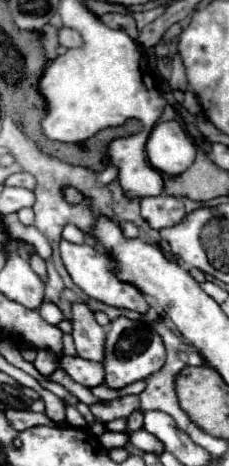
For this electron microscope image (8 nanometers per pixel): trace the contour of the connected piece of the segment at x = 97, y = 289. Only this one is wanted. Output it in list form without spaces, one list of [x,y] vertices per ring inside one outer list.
[[[61,239],[59,243],[59,253],[61,253],[61,259],[63,259],[63,265],[69,273],[69,277],[73,279],[73,283],[77,287],[81,287],[89,297],[101,301],[101,303],[107,303],[111,307],[121,307],[121,309],[133,309],[133,311],[139,311],[139,313],[145,313],[149,309],[147,301],[145,301],[145,295],[135,289],[133,285],[129,283],[123,283],[115,277],[113,273],[113,267],[111,267],[111,261],[107,255],[99,253],[93,245],[87,245],[87,243],[69,243],[65,239]]]

